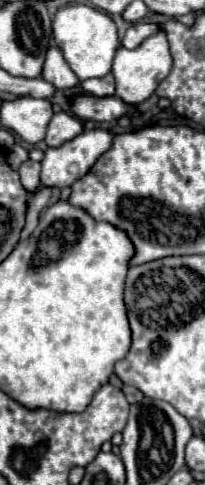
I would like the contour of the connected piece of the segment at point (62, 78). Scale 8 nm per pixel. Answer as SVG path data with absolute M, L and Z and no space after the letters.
M58 46L50 48L48 54L46 54L46 64L44 64L42 78L46 78L56 88L72 88L72 86L78 84L76 74L70 70L70 66L64 60L62 50Z

